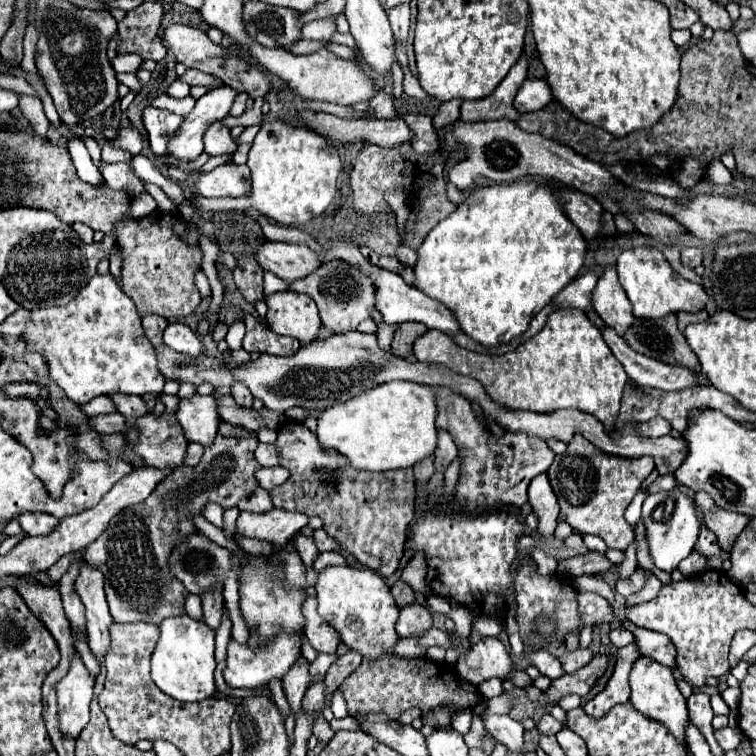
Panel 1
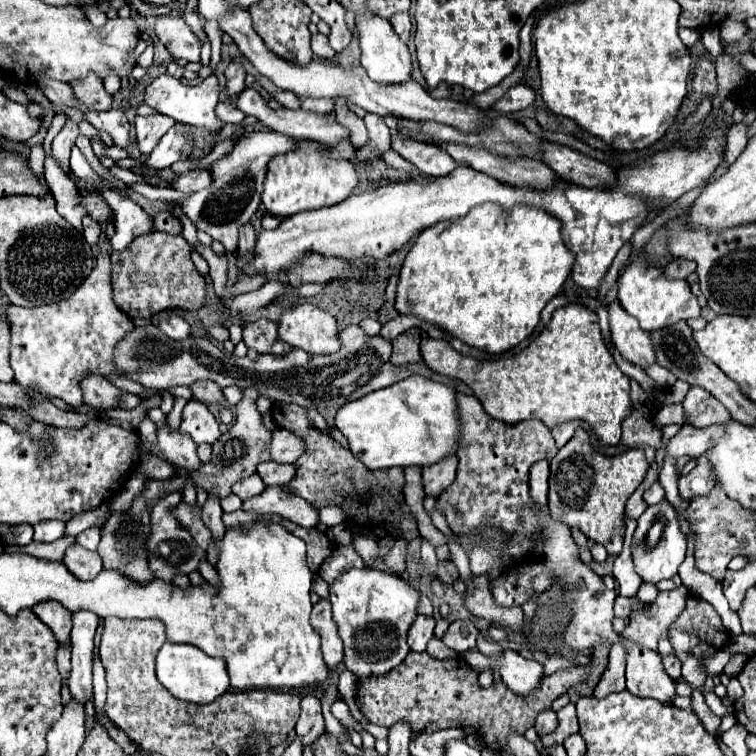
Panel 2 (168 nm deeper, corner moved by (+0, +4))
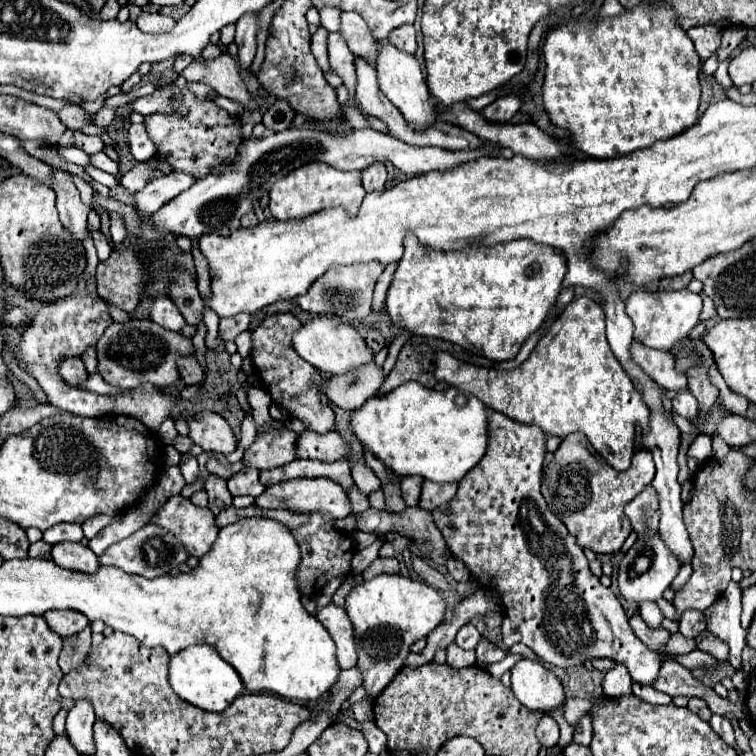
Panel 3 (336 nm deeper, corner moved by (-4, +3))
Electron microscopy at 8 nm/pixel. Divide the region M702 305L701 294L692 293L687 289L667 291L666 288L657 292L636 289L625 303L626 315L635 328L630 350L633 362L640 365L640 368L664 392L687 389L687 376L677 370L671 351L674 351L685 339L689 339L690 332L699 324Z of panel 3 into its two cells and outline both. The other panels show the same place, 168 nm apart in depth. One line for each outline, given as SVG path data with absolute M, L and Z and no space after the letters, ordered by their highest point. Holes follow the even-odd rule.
M665 288L657 292L634 290L625 303L626 315L635 328L633 341L658 351L674 351L680 343L689 339L690 332L699 324L702 305L701 294L692 293L687 289L667 291Z
M633 341L631 345L633 362L658 384L663 391L677 391L687 389L687 376L677 370L675 358L671 352L658 351L654 348L643 347Z

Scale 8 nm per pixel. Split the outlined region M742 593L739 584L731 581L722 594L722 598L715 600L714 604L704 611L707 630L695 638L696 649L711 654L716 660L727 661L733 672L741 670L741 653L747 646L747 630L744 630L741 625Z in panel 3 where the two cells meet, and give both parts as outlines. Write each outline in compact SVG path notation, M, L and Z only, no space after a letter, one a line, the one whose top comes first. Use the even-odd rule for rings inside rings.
M731 581L722 598L704 611L709 632L727 644L727 662L733 672L741 670L741 653L747 646L747 630L741 625L742 593L739 584Z
M708 629L700 633L700 635L695 638L695 641L696 649L711 654L716 660L727 661L727 644L723 643L719 638L716 638L716 636L713 636Z

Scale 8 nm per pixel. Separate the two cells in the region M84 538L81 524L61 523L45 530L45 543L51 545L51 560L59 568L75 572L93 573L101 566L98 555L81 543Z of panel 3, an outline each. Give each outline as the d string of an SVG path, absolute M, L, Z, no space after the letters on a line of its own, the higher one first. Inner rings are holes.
M61 523L45 530L42 540L45 543L54 545L64 541L81 542L82 538L84 538L84 534L81 524Z
M58 542L51 545L51 560L59 568L75 572L93 573L101 566L98 555L81 542Z

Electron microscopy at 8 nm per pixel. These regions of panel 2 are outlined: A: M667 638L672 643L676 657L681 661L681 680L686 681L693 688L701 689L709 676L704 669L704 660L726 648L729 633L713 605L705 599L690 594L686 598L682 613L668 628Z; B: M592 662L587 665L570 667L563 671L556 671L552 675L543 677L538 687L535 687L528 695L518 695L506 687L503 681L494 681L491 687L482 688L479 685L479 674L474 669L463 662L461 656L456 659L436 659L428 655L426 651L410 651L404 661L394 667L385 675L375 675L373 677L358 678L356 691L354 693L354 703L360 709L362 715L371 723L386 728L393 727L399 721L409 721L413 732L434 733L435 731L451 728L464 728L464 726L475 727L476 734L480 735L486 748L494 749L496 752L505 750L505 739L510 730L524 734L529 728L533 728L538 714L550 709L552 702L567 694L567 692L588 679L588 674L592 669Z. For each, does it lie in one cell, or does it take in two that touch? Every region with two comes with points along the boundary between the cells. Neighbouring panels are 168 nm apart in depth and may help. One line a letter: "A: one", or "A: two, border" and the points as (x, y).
A: one
B: one

